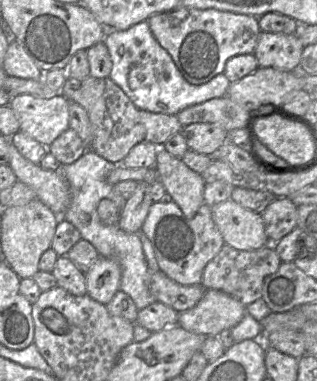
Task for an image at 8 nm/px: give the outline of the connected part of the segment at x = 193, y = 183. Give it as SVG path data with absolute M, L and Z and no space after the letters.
M159 147L155 163L161 181L173 201L187 218L192 218L204 204L206 182L202 175L190 169L180 158Z

